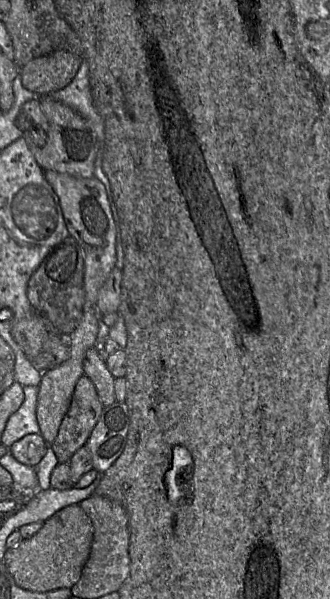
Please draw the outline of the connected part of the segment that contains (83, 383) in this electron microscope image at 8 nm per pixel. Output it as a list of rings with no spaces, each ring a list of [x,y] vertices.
[[[82,375],[75,385],[57,436],[49,445],[58,463],[68,463],[73,454],[85,445],[103,407],[94,384],[86,375]]]

